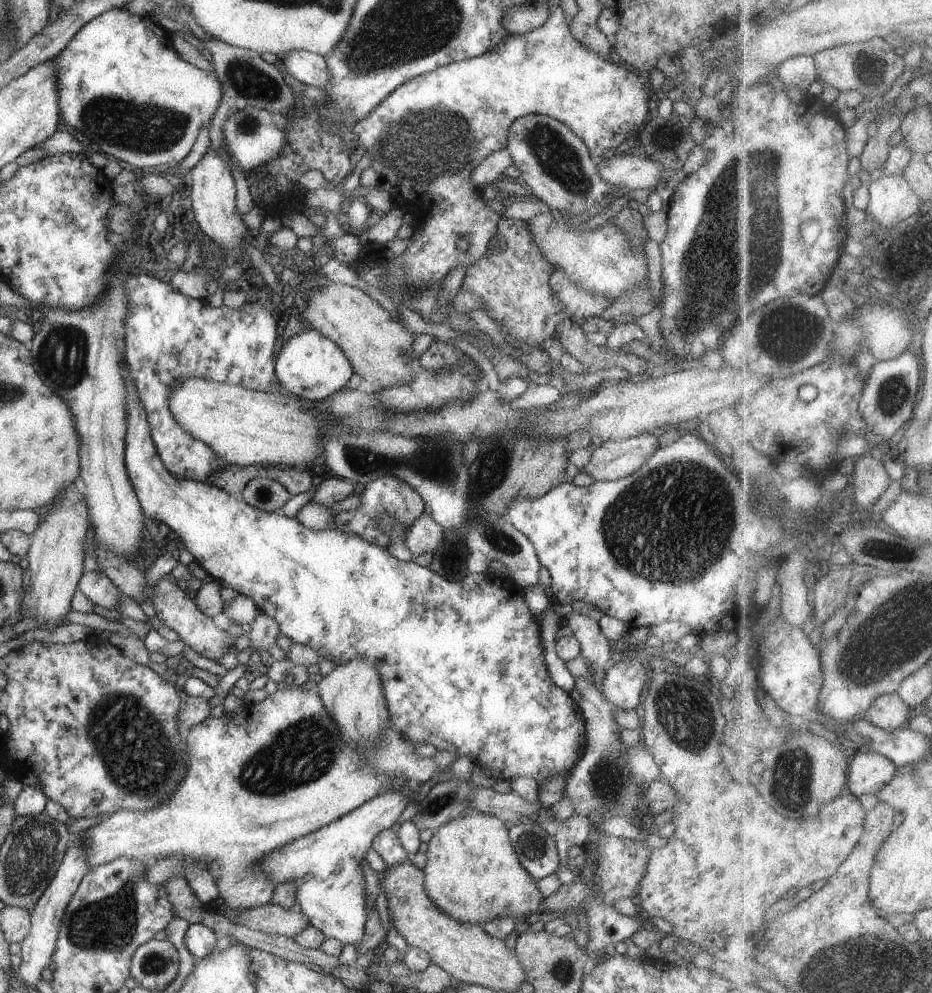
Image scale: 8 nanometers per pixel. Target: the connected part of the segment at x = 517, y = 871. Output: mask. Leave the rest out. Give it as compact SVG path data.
M474 809L472 814L470 812L466 812L466 814L463 814L453 821L439 826L437 829L433 830L433 837L428 842L426 856L427 861L422 868L425 876L424 882L426 894L428 895L428 898L430 898L430 900L432 900L432 902L444 914L451 916L457 921L462 921L463 923L472 923L473 925L484 925L486 922L500 917L512 917L513 919L522 917L528 918L531 914L534 914L538 908L540 908L540 904L544 896L542 895L542 892L538 891L538 888L536 887L537 881L533 876L530 876L528 872L526 872L526 869L520 864L517 854L514 852L514 847L512 846L509 837L509 828L506 827L506 823L503 820L496 818L495 816L487 815Z

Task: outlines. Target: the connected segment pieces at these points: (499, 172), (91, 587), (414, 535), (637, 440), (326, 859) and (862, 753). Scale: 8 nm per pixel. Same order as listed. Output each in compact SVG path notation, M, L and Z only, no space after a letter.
M506 148L489 154L471 172L471 181L480 188L484 184L496 186L507 168L514 166L510 151Z
M84 572L77 586L92 604L102 606L106 610L119 611L121 592L104 572Z
M422 513L410 526L406 544L414 558L426 552L434 552L444 541L445 530L428 513Z
M650 433L608 441L591 452L590 462L580 471L586 471L596 481L615 481L636 472L658 447L657 437Z
M406 784L400 789L385 790L376 795L352 812L342 818L332 821L330 824L316 829L306 836L285 844L282 848L273 850L259 864L259 874L266 877L276 888L282 883L293 883L295 887L296 905L299 907L305 919L314 928L324 933L325 938L333 938L350 943L355 946L361 943L365 924L368 918L369 906L365 899L364 860L370 847L373 846L374 837L384 829L390 829L409 802L412 791L416 791L416 784Z
M871 749L854 751L849 769L849 788L858 796L878 796L895 778L899 765L885 754Z

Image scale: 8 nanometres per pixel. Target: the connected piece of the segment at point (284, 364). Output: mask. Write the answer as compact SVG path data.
M307 327L283 344L276 356L275 373L281 386L290 395L309 401L321 401L344 389L354 372L345 352L339 346L315 328Z

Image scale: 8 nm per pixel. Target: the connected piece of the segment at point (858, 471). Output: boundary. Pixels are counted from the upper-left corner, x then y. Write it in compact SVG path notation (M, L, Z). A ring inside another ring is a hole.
M871 454L862 456L856 462L854 479L854 497L861 508L872 510L874 504L886 494L892 486L893 478L883 461L876 460Z

